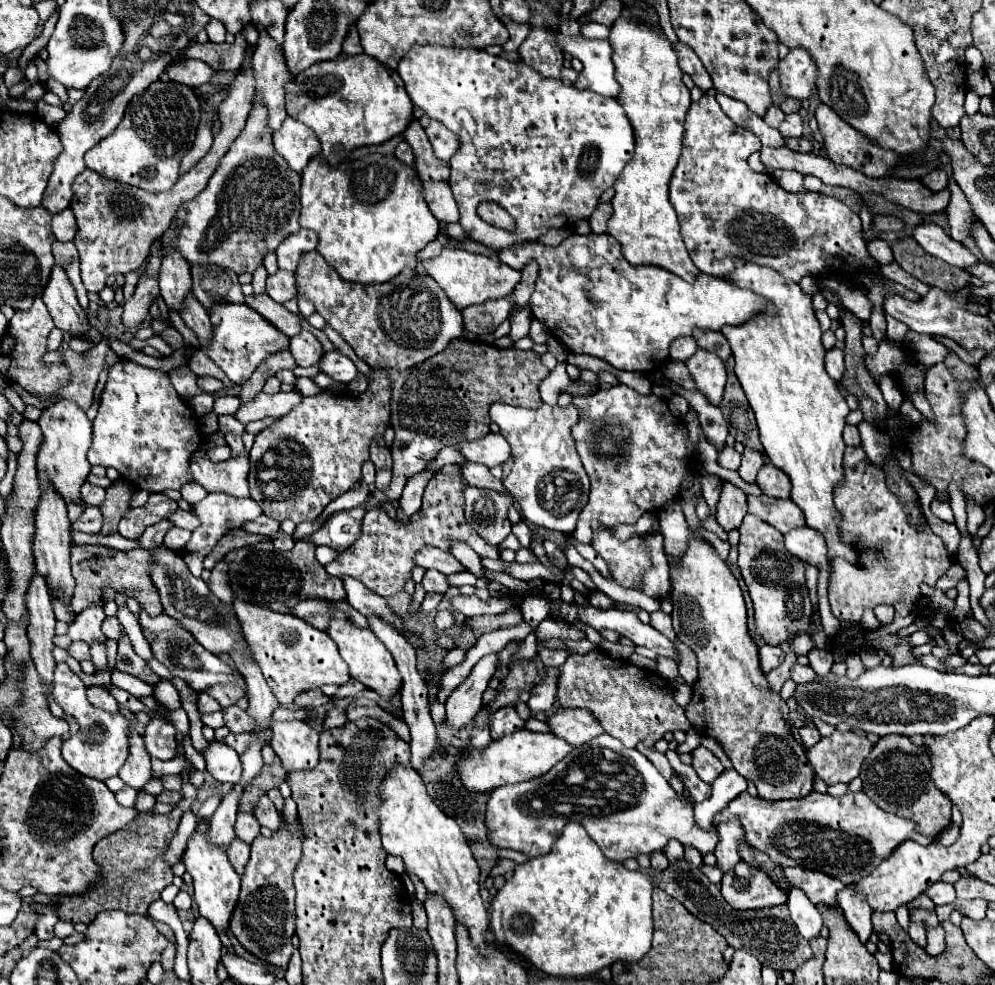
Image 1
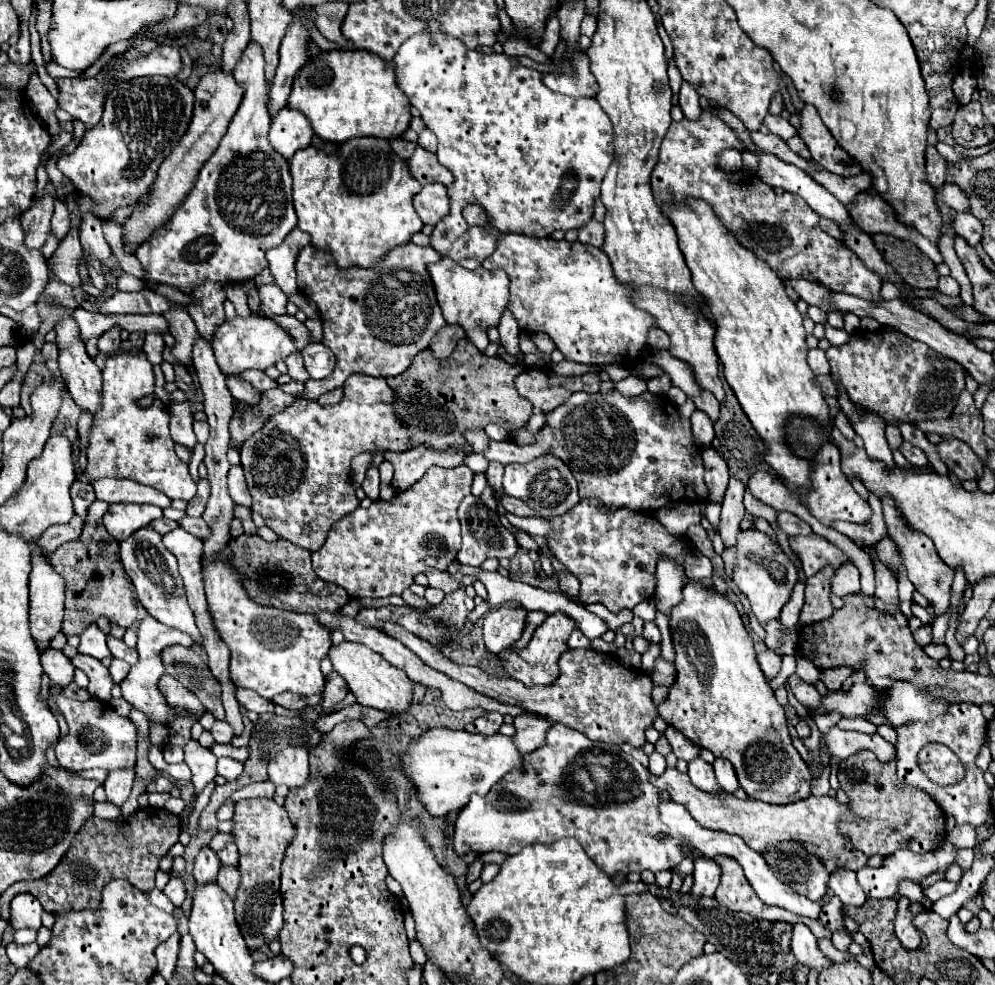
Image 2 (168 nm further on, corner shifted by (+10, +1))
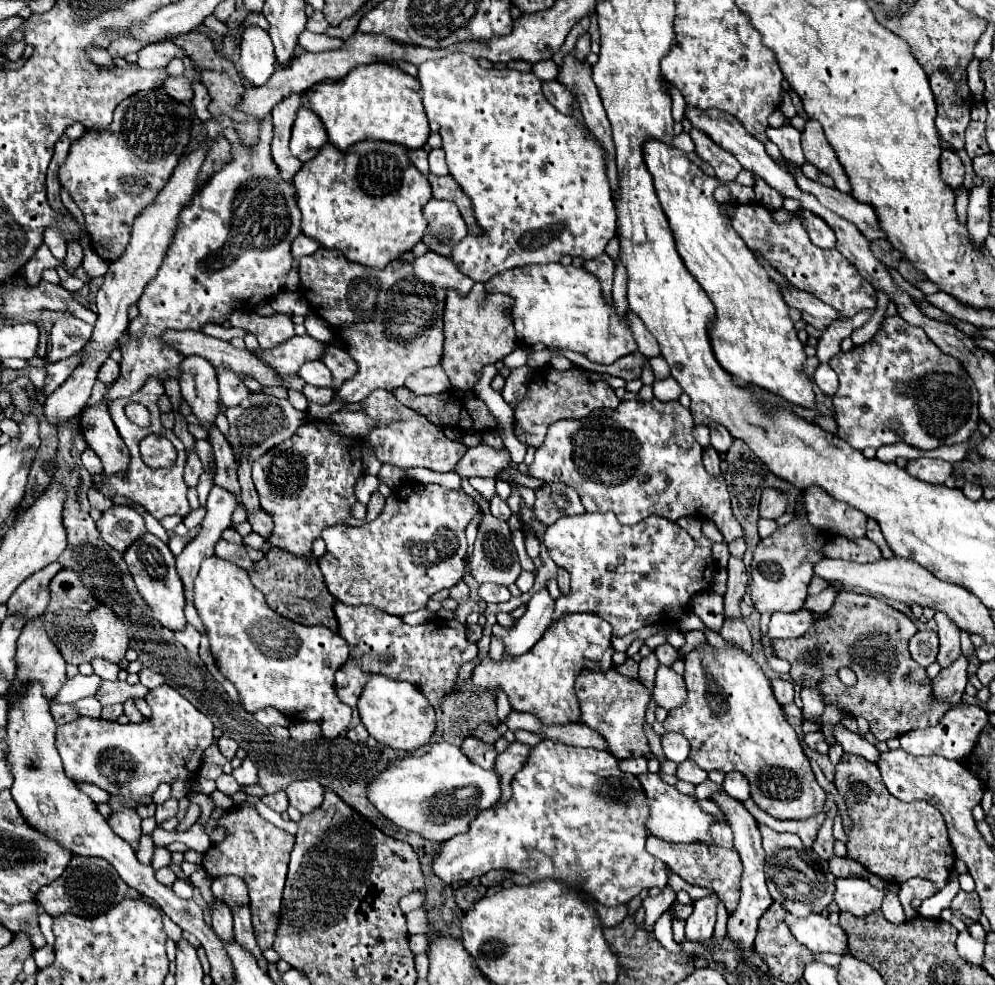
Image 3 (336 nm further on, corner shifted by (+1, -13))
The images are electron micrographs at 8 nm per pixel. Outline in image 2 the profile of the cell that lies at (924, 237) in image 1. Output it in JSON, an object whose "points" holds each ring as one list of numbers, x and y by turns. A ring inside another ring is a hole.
{"points":[[860,192,856,196,856,200,852,202,852,206,848,208,850,218,868,234,876,234,876,232,884,232,896,238,908,238,912,240,932,262,940,264,942,262,942,254,940,250,926,240,924,236,920,236,916,230,900,224,896,220,896,214,890,210,890,206,878,196,878,194,868,194,868,192]]}

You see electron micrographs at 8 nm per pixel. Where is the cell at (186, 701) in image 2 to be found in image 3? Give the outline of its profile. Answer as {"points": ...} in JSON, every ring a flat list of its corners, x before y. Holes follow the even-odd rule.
{"points":[[167,684,157,686,151,690,151,720,141,724,125,724,103,720,103,718,89,718,83,716,75,722,57,728,57,750,61,754,65,774,73,782,89,782,95,784,109,794,121,794,127,798,145,798,151,796,161,782,173,782,175,778,191,780,199,768,203,750,213,742,213,722,199,712,191,702,187,702,177,690,169,688]]}

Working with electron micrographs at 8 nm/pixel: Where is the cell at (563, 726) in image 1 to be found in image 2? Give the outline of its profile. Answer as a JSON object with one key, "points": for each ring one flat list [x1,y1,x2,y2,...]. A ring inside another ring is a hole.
{"points":[[528,714,528,716,516,716,514,718,514,744,522,754,532,752,534,748,540,748,540,742,544,742,544,732,550,728,548,718]]}

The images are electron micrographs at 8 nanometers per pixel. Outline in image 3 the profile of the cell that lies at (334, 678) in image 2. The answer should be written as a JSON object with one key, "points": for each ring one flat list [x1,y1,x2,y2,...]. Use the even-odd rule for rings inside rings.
{"points":[[335,602,333,610,339,622,339,634,349,644,349,660,337,670,335,688,339,700,353,710,365,686,365,676,371,672,421,686,421,692,427,696,431,706,437,708,441,696,457,682,459,668,477,658,477,646,467,640,465,626,457,620,435,618,421,626,409,626,399,616,385,614,373,606,347,606,343,602]]}

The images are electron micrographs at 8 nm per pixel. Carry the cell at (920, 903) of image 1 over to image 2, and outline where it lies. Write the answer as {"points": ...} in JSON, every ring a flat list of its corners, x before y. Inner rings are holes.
{"points":[[904,880,904,882,898,884,898,894,910,898,912,902,920,902,922,888,920,888,920,884,916,884,916,882,912,882,912,880]]}

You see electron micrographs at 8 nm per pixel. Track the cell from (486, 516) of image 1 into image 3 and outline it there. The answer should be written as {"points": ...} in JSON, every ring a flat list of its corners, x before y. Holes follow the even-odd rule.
{"points":[[485,510,483,520,479,524,477,540,473,544,473,552,471,552,471,558,469,558,469,568,471,568,471,576,479,584,493,582,493,584,503,584,503,586,515,584,517,576,523,572,519,558,517,558,517,550,511,542,511,530,509,530,507,522,495,518,489,510]]}

